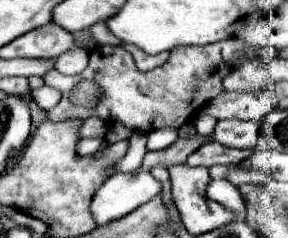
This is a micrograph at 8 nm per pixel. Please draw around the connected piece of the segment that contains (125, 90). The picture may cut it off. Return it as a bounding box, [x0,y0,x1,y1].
[44,40,242,132]

